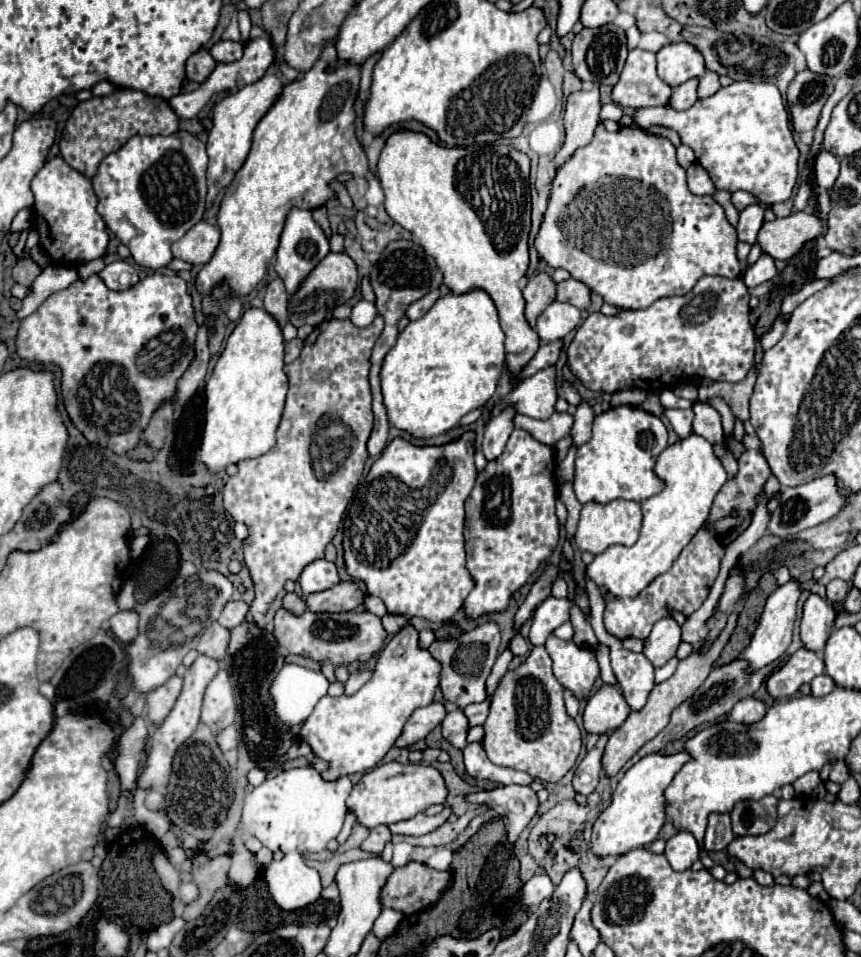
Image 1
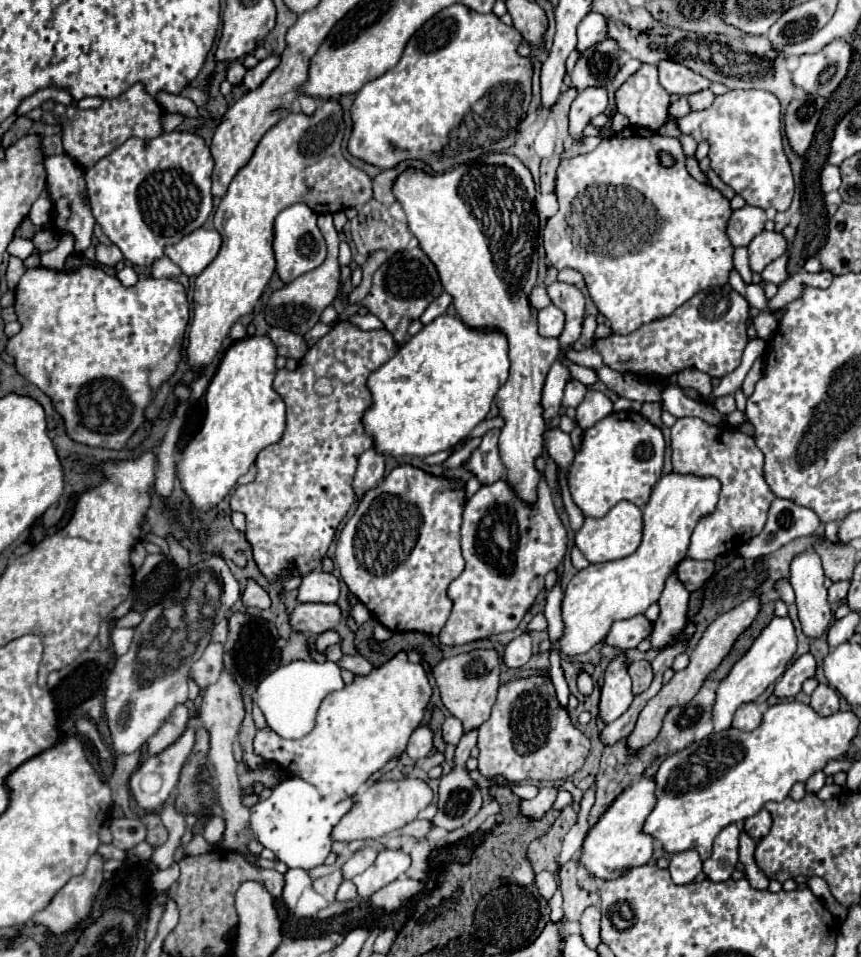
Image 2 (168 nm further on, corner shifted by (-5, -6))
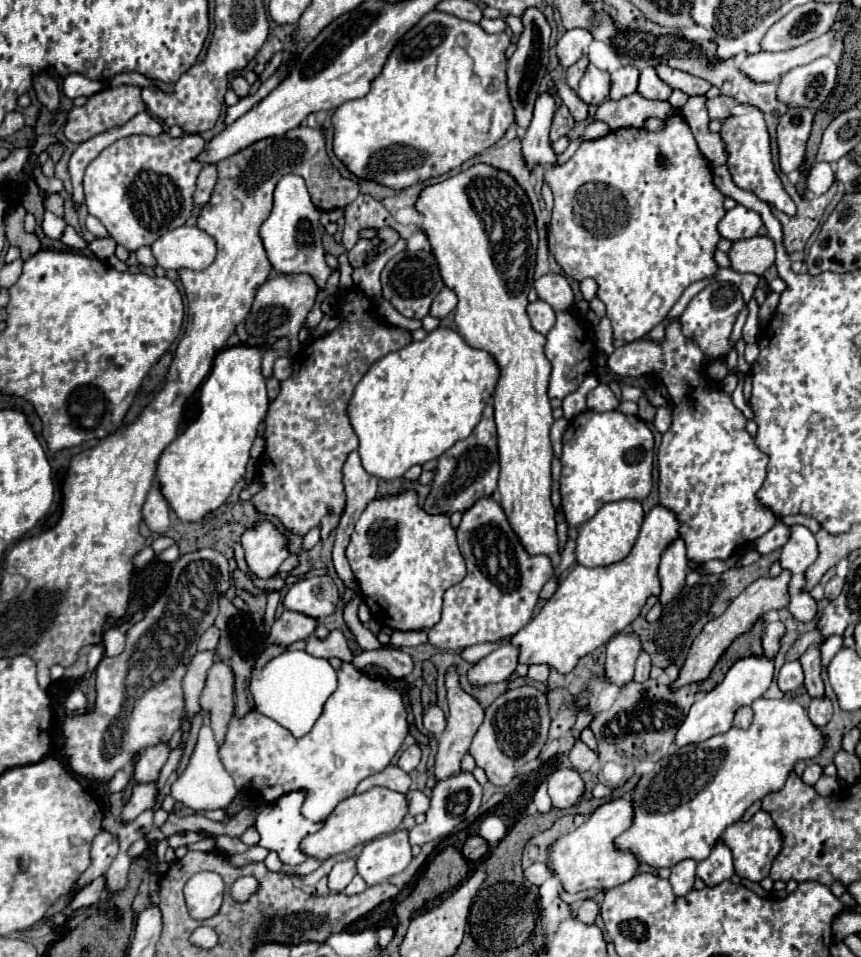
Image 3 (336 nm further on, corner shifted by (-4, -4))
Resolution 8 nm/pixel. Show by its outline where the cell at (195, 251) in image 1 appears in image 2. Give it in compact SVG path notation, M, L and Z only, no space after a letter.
M197 229L189 235L185 235L177 245L171 245L165 249L165 255L181 267L181 271L191 277L199 275L219 253L221 247L221 235L213 229Z

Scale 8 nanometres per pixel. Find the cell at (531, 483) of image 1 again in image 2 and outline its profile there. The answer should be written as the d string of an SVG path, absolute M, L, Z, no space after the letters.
M539 455L535 467L541 479L535 503L519 499L505 479L481 485L467 501L461 527L465 571L447 591L453 599L453 611L439 633L443 645L463 645L515 629L541 593L545 575L563 561L567 553L567 529L553 505L553 493L545 481L545 465L545 457Z

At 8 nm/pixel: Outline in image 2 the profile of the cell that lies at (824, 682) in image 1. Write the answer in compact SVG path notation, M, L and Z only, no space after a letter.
M819 685L811 695L811 707L819 715L831 715L831 713L839 711L839 695L837 695L837 691L833 687L829 687L829 685Z

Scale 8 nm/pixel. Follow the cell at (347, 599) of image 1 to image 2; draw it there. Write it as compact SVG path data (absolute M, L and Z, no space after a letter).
M299 603L291 613L293 629L307 637L335 629L341 621L341 607L337 603Z

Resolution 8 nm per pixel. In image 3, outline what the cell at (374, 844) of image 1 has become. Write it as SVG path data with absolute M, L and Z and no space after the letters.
M354 857L336 863L328 875L328 889L330 891L344 891L354 875L356 875L356 859Z

